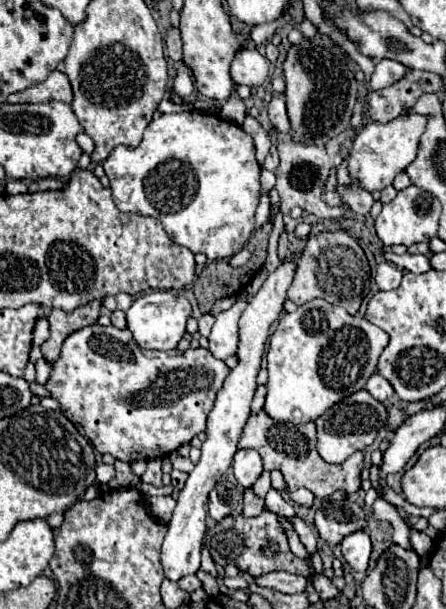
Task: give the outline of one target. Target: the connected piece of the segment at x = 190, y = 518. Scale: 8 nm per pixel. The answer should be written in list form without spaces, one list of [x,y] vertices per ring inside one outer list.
[[[285,258],[275,272],[269,274],[265,284],[259,288],[259,292],[249,300],[245,312],[239,320],[239,348],[237,348],[237,366],[231,370],[231,374],[225,378],[223,388],[217,392],[217,400],[213,410],[207,418],[207,440],[201,446],[201,460],[195,464],[193,474],[189,474],[185,488],[179,492],[177,506],[173,512],[173,518],[169,522],[169,530],[163,540],[161,548],[161,564],[165,570],[165,578],[177,582],[179,578],[187,574],[195,574],[199,570],[201,562],[201,544],[205,536],[205,500],[209,490],[221,480],[221,476],[227,472],[227,468],[233,462],[233,456],[237,452],[239,436],[243,434],[243,428],[251,416],[251,402],[257,392],[257,374],[261,370],[261,360],[265,356],[265,344],[269,338],[271,324],[279,318],[283,310],[283,302],[287,300],[287,290],[293,282],[297,262],[295,258]]]

